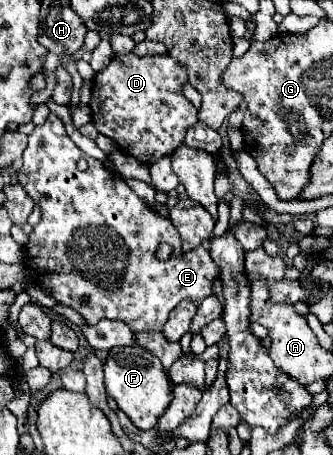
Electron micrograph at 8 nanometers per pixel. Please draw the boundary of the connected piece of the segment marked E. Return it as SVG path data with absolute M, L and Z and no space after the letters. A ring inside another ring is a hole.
M49 114L47 122L35 126L35 130L29 134L29 144L23 152L23 168L17 174L21 186L41 208L41 222L33 228L27 246L25 264L29 264L27 270L31 280L39 286L51 288L51 296L59 304L75 308L89 324L111 318L127 322L133 332L163 330L171 310L183 298L199 304L205 296L213 294L211 286L213 280L219 278L219 270L211 260L209 250L199 246L193 252L183 252L179 234L171 220L157 216L117 172L107 170L99 160L81 152L79 146L75 146L75 142L67 136L63 122L55 114ZM81 158L89 162L87 170L83 172L75 166ZM161 242L173 246L173 256L165 262L155 258L155 250Z

